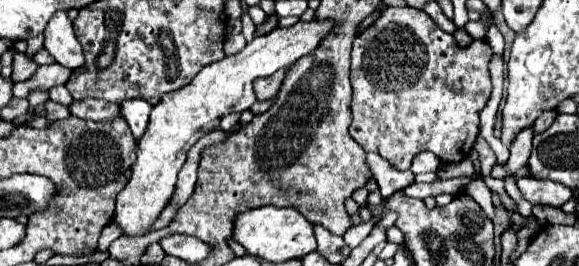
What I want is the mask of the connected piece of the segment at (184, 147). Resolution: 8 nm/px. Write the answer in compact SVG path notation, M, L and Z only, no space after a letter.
M334 19L298 21L292 27L276 27L272 33L254 37L240 53L226 55L220 61L206 65L190 85L174 93L166 93L158 105L152 107L148 127L138 141L136 161L128 185L116 197L116 223L126 235L144 235L158 219L160 211L174 193L178 171L186 163L188 149L206 133L218 129L220 119L228 113L246 111L252 99L252 81L270 77L278 69L288 69L294 61L310 55L320 41L334 29Z

